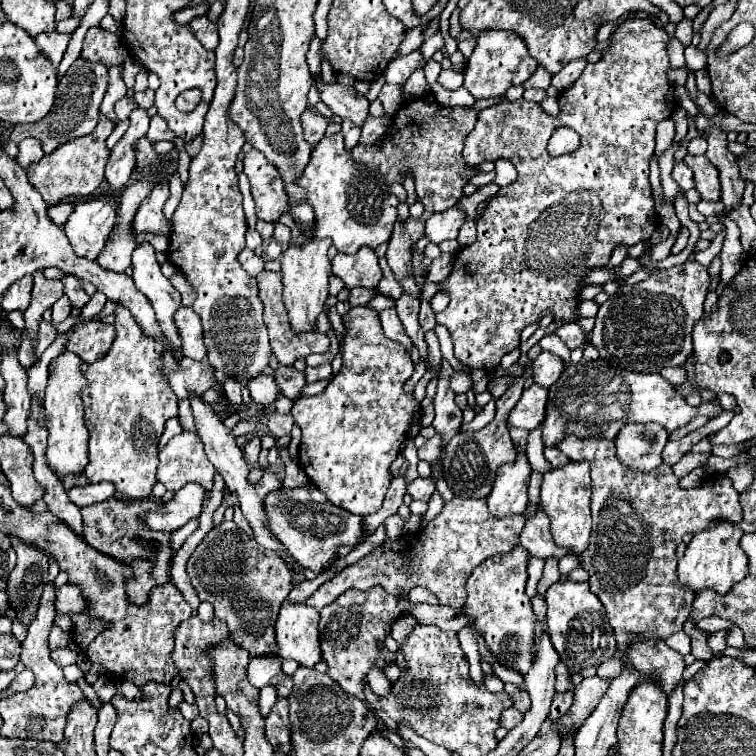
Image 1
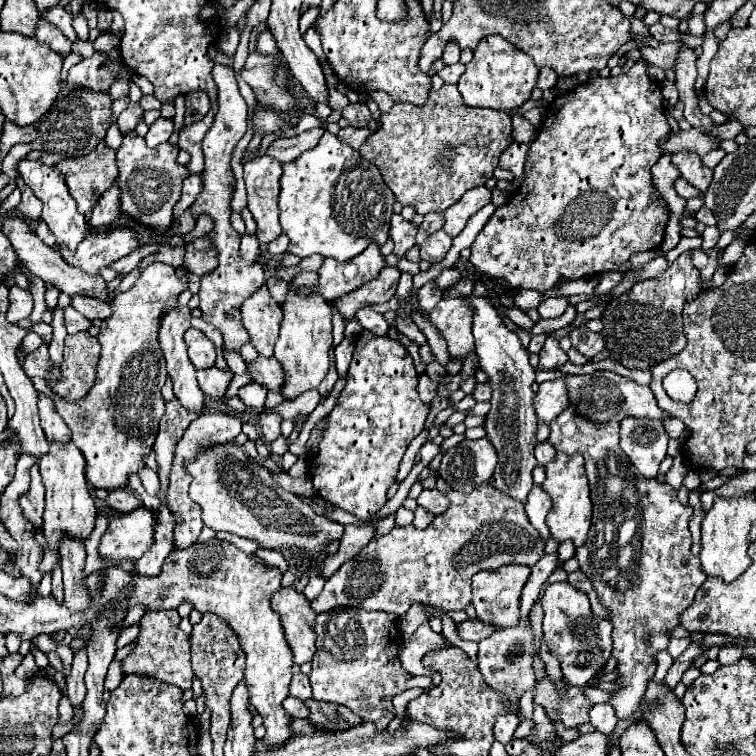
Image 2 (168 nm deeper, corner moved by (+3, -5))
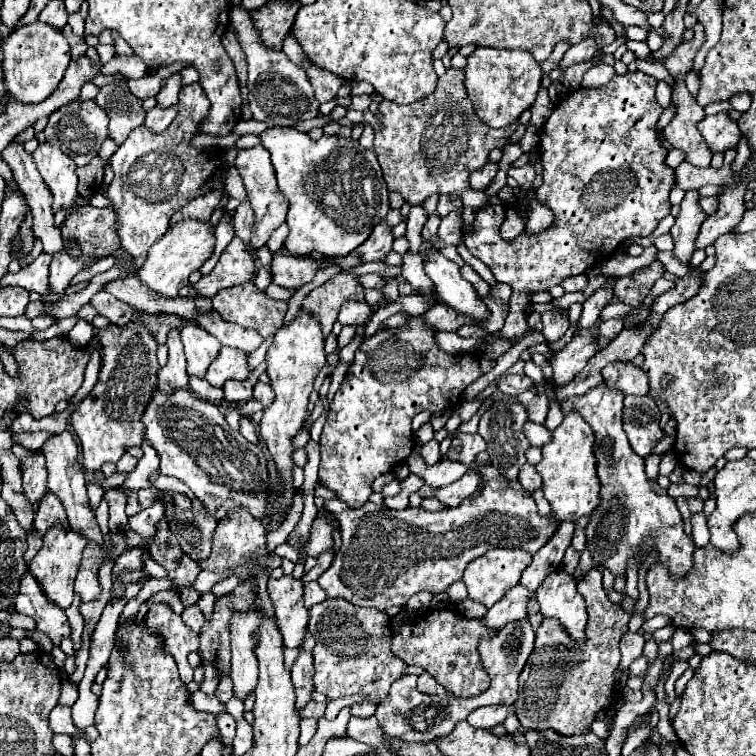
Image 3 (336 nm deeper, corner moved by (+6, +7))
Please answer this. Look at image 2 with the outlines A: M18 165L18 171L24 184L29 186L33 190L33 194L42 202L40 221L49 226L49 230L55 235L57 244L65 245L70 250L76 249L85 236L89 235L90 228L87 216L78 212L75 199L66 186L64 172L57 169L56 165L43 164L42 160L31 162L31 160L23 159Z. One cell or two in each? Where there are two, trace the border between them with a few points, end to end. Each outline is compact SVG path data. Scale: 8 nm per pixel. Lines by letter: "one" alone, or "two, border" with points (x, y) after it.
A: one

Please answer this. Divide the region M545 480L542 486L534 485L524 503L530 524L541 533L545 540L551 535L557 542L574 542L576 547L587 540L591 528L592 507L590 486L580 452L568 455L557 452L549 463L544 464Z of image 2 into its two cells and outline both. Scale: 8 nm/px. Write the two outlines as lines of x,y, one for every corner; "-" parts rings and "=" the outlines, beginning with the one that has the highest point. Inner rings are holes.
557,452
549,463
544,464
545,480
542,483
543,490
551,497
549,513
546,516
546,524
550,535
563,543
574,542
576,547
582,546
587,540
591,528
592,507
590,486
584,468
584,458
580,452
568,455
=
536,485
531,488
524,503
525,513
529,517
530,524
541,533
541,537
544,537
545,540
550,535
550,530
546,524
546,516
549,513
550,505
552,505
551,497
543,490
542,486

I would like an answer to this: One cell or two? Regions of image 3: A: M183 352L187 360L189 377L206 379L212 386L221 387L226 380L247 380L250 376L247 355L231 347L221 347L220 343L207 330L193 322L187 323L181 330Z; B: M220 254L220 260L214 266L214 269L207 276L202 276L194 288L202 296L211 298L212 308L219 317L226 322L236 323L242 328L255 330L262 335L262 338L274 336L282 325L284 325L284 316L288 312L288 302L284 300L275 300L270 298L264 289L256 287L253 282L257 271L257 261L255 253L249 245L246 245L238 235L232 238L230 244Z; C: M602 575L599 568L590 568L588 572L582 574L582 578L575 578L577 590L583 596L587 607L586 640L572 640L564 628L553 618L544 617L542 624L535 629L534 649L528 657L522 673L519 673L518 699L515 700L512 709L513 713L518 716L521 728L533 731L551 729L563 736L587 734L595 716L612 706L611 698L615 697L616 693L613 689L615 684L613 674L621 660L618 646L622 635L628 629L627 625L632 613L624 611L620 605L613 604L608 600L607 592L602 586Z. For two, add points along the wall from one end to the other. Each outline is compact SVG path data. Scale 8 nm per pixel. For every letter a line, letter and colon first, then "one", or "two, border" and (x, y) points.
A: two, border (220, 346), (206, 369), (205, 378)
B: two, border (252, 281), (239, 282), (236, 285), (224, 287), (216, 295), (210, 297)
C: one

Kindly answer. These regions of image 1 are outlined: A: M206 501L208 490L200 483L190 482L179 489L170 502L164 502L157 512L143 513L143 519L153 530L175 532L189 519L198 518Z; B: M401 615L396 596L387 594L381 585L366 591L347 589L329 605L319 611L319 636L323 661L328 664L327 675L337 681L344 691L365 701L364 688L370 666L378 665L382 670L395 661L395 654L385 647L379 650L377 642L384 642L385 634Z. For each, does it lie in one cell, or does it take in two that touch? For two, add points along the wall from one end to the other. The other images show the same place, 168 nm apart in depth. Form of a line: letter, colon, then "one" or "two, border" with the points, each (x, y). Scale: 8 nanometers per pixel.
A: one
B: one

